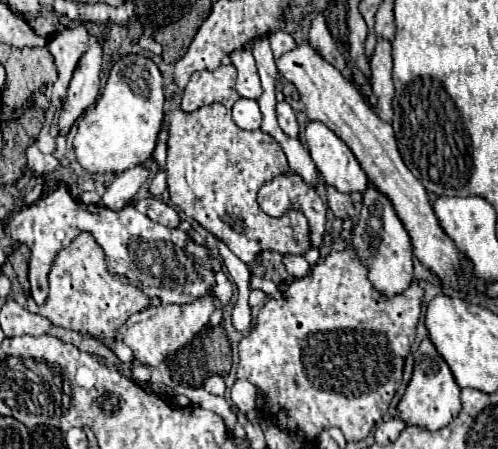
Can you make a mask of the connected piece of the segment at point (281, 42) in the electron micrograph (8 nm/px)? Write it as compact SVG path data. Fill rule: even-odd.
M276 31L276 33L270 35L270 45L272 45L274 59L278 59L278 57L282 57L286 51L294 49L294 47L296 47L296 41L294 41L288 33L284 33L284 31Z

